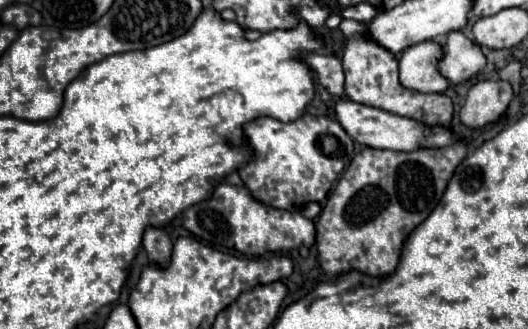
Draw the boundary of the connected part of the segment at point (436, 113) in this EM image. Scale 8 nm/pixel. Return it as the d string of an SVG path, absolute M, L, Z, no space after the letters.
M341 20L339 30L347 36L347 46L345 46L345 54L343 54L347 98L367 104L367 106L383 108L383 110L397 114L397 116L413 118L417 122L423 122L425 126L451 128L453 102L449 96L421 94L421 92L413 92L413 90L403 88L399 82L399 64L397 64L395 56L365 36L365 24L355 22L355 20Z

